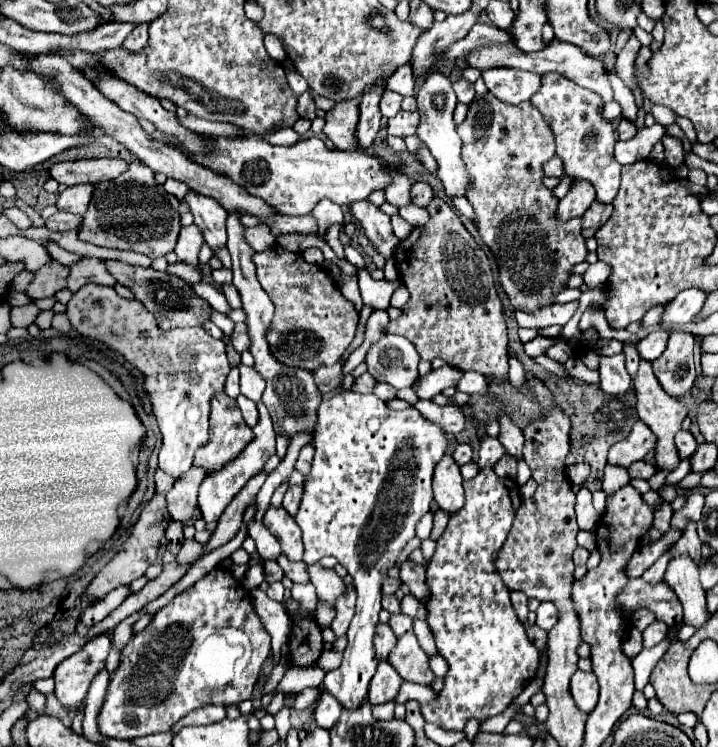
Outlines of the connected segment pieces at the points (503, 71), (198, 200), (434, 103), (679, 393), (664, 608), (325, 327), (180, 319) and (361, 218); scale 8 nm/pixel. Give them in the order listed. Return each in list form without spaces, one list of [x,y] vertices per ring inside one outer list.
[[[488,68],[482,72],[488,90],[506,104],[530,100],[540,90],[540,76],[516,68]]]
[[[190,190],[184,196],[184,204],[188,204],[192,216],[194,216],[194,224],[200,228],[200,232],[204,234],[208,246],[220,248],[226,244],[226,216],[228,212],[216,204],[216,200]]]
[[[430,72],[428,78],[424,80],[424,84],[418,90],[418,112],[420,112],[420,128],[418,128],[418,136],[424,140],[424,144],[428,146],[430,154],[438,160],[438,176],[444,184],[444,190],[448,196],[464,196],[466,186],[468,186],[468,176],[464,172],[464,162],[460,158],[460,136],[456,134],[456,124],[452,120],[452,112],[456,106],[456,94],[452,90],[452,80],[442,74],[442,72]]]
[[[672,332],[666,352],[662,352],[662,356],[652,362],[658,382],[662,384],[664,392],[672,398],[682,398],[684,394],[688,394],[696,380],[692,348],[692,334]]]
[[[634,578],[624,592],[618,596],[620,606],[628,612],[636,612],[638,608],[648,608],[656,614],[658,620],[664,620],[668,626],[676,626],[682,622],[680,600],[674,590],[662,580],[660,584],[648,584],[642,578]]]
[[[276,246],[256,254],[254,264],[256,264],[256,272],[258,272],[258,280],[262,288],[266,290],[266,294],[276,306],[276,316],[272,320],[272,328],[268,330],[268,344],[272,344],[272,354],[288,366],[308,368],[308,370],[316,370],[322,364],[334,364],[354,340],[356,316],[358,316],[354,304],[342,296],[336,282],[320,266],[308,264],[298,252],[294,254]]]
[[[104,260],[108,272],[124,286],[128,286],[134,292],[134,298],[140,300],[158,320],[158,324],[168,330],[168,328],[186,328],[186,326],[204,326],[210,320],[212,306],[192,294],[194,286],[180,280],[178,276],[170,276],[168,272],[158,272],[154,268],[142,268],[142,266],[132,266],[122,260]]]
[[[368,200],[352,204],[350,212],[354,214],[356,222],[362,226],[372,250],[378,252],[386,260],[394,258],[394,250],[398,246],[398,238],[392,232],[390,216],[386,216],[378,206],[370,204]]]

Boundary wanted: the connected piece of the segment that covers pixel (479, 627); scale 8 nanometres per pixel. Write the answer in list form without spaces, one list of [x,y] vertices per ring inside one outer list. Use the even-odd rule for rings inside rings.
[[[484,468],[476,478],[464,482],[464,490],[464,508],[450,516],[444,534],[436,542],[438,546],[426,574],[430,586],[430,602],[426,604],[428,626],[436,638],[438,654],[446,658],[450,670],[444,676],[444,690],[440,692],[438,700],[424,704],[422,714],[426,722],[446,730],[462,730],[470,718],[484,720],[504,712],[504,708],[524,690],[538,666],[538,650],[526,636],[524,624],[516,616],[516,610],[510,602],[510,590],[504,586],[494,566],[496,554],[500,552],[516,518],[516,510],[522,504],[520,486],[512,478],[496,476],[492,468]]]

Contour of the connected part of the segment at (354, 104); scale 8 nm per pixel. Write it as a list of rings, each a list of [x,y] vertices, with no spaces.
[[[352,98],[352,100],[338,102],[330,112],[326,112],[324,134],[328,140],[332,140],[336,150],[366,152],[366,148],[360,146],[358,136],[356,136],[356,126],[360,118],[358,106],[360,106],[360,100]]]

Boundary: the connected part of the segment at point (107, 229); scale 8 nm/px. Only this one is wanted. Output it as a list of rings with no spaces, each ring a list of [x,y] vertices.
[[[134,160],[124,176],[96,186],[78,230],[80,240],[116,250],[134,250],[150,258],[160,258],[174,250],[180,232],[180,200],[154,182],[150,168],[140,168],[146,168],[146,164]]]

